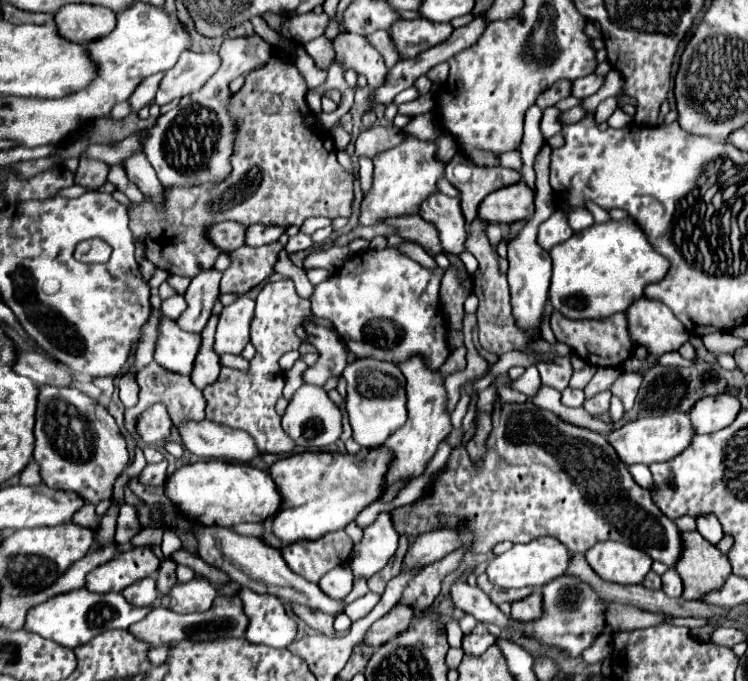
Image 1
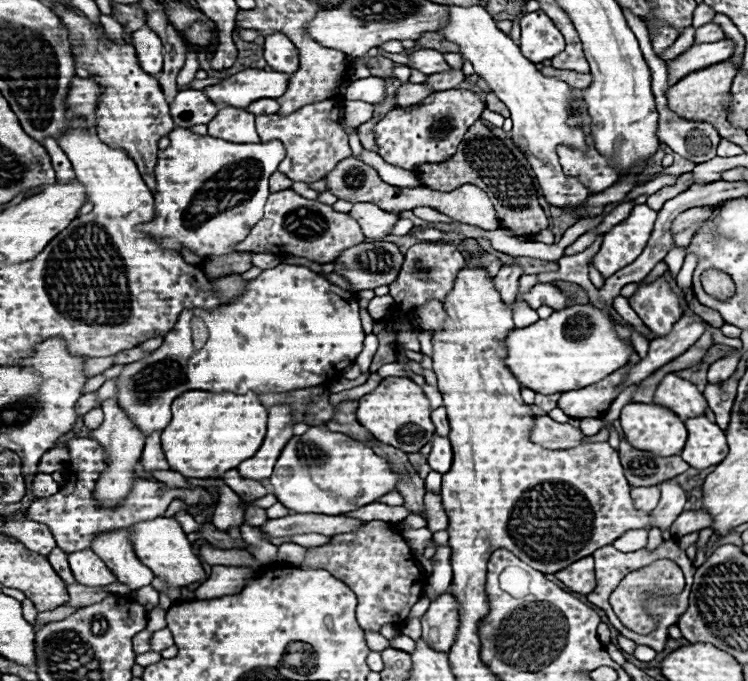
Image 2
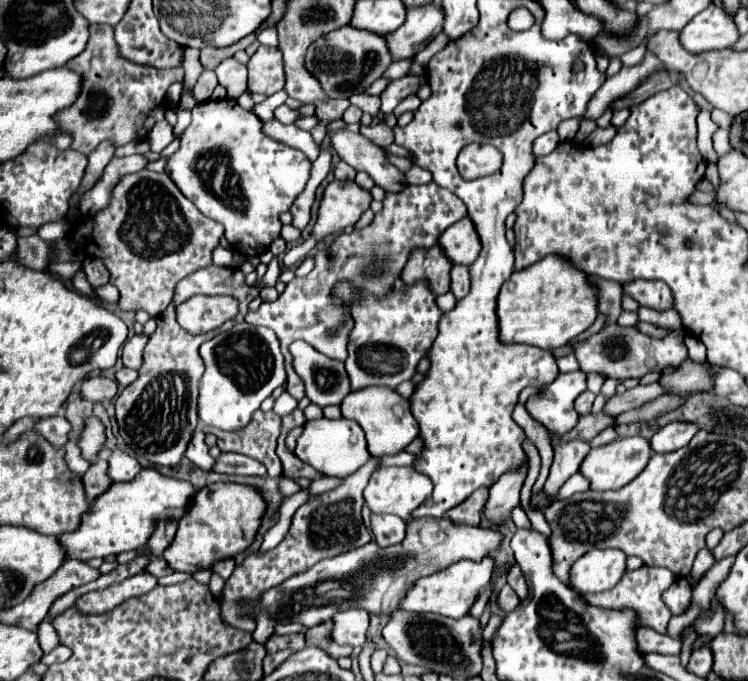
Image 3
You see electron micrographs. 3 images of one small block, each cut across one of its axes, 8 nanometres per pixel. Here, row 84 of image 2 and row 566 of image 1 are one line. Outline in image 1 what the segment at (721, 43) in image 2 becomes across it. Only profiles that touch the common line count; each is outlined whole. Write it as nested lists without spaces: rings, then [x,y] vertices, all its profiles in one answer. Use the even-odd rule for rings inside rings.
[[[500,398],[494,400],[492,432],[486,440],[484,456],[472,460],[462,446],[454,448],[446,466],[432,482],[428,496],[392,510],[392,522],[398,532],[410,538],[442,528],[470,532],[472,542],[466,550],[472,554],[488,554],[504,540],[524,544],[540,536],[556,536],[570,552],[578,554],[584,554],[596,542],[616,540],[648,552],[652,560],[664,562],[668,568],[672,568],[680,556],[678,526],[660,512],[650,492],[634,482],[628,466],[618,458],[608,438],[588,428],[564,422],[556,414],[542,410],[532,402],[506,404]]]

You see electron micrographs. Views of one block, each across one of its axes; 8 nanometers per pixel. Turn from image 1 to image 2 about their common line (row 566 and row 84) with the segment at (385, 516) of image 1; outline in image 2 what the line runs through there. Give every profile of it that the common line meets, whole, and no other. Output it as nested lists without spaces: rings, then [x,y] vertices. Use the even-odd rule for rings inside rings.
[[[373,76],[356,80],[346,88],[344,98],[346,100],[364,100],[364,102],[376,104],[384,98],[384,82],[381,78]]]

